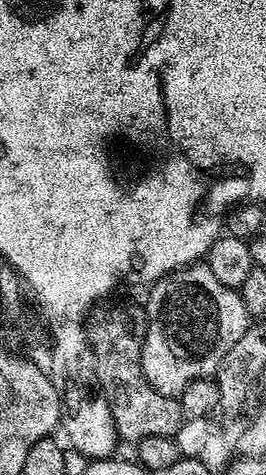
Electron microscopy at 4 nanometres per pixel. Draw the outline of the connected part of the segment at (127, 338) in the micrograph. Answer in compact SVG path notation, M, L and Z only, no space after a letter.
M104 311L94 319L86 327L86 351L89 356L92 354L90 371L96 374L95 386L110 411L115 434L131 441L163 435L175 436L182 422L177 400L171 395L158 393L145 381L140 369L141 340L137 332L136 335L132 332L127 313Z

